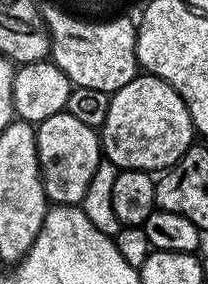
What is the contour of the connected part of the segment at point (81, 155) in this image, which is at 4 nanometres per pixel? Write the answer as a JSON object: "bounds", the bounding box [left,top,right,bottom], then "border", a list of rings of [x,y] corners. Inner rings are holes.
{"bounds":[35,111,101,206],"border":[[[66,111],[49,115],[49,119],[38,122],[35,134],[39,170],[48,202],[56,206],[82,206],[85,191],[89,191],[89,182],[93,180],[93,171],[97,171],[101,160],[100,134],[85,127],[81,119],[76,119]]]}

